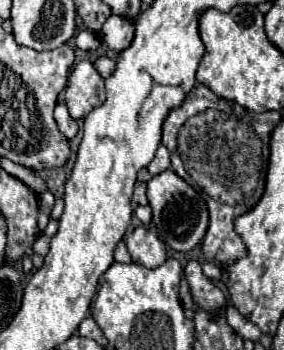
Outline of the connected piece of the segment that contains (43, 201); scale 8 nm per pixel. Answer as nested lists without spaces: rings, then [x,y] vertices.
[[[45,191],[39,195],[39,216],[38,227],[43,231],[49,222],[49,214],[55,203],[55,197],[50,191]]]

